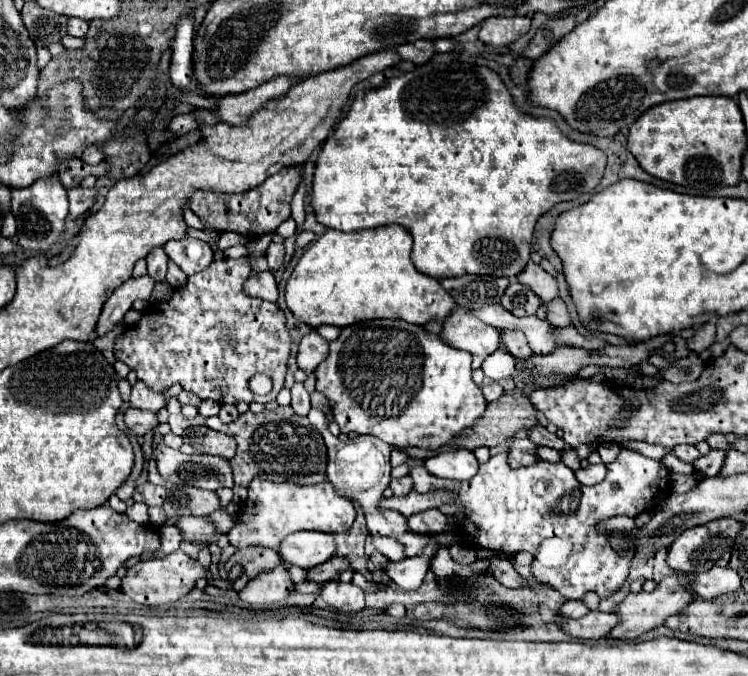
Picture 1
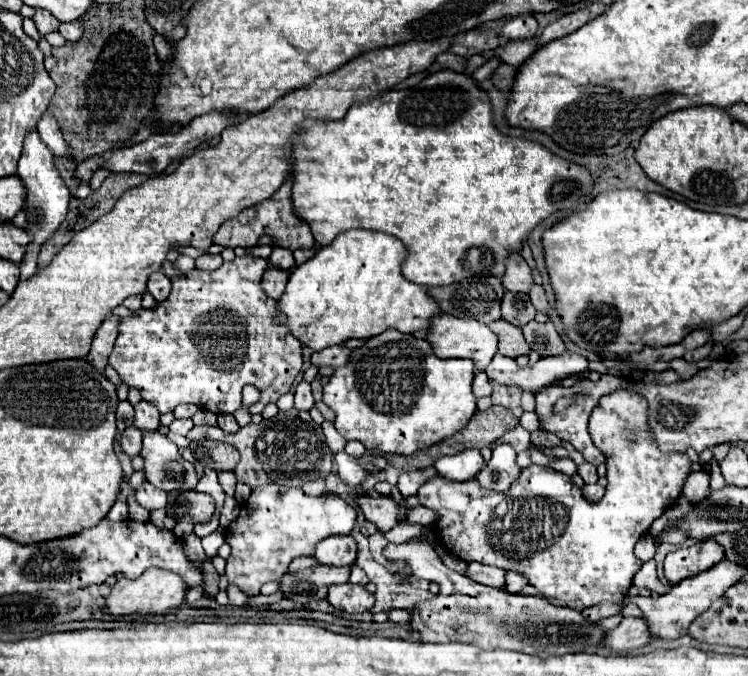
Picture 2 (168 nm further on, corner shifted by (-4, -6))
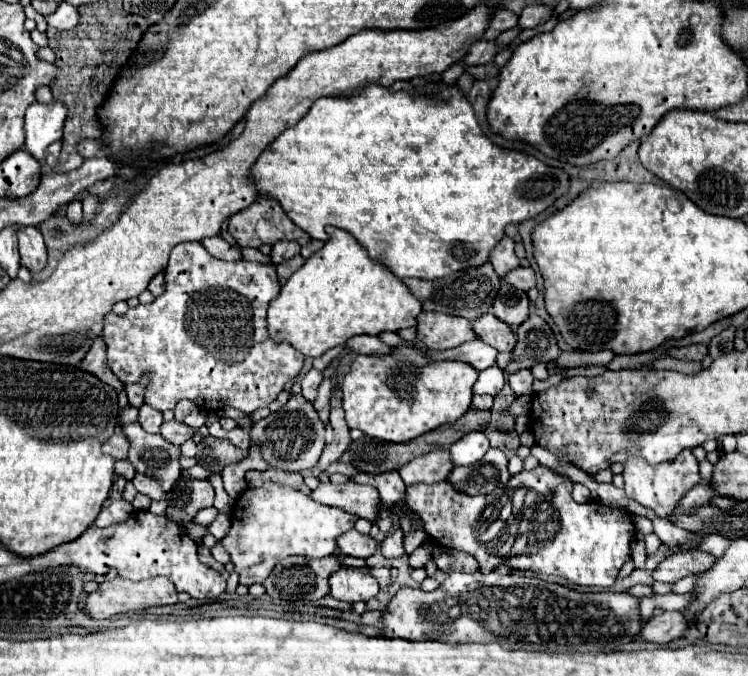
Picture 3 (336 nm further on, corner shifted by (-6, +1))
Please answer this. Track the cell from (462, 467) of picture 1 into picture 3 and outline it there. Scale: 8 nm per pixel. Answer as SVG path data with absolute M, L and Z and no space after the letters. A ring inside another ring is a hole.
M482 431L468 433L468 435L464 435L460 441L456 441L456 443L450 447L452 465L454 465L454 467L472 465L472 463L480 461L488 449L490 449L490 445L488 445L486 433L482 433Z

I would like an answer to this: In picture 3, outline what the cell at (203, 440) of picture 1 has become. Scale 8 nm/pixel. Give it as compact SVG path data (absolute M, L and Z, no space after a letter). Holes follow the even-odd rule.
M206 437L200 443L206 449L206 455L210 455L214 461L218 461L220 465L230 465L230 463L238 463L244 459L244 451L238 449L236 445L232 445L228 439L214 439L214 437Z

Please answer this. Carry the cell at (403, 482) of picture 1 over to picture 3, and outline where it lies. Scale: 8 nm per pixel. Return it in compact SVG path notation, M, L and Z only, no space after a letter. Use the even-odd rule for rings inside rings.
M436 449L406 463L398 473L406 483L406 487L410 487L418 483L432 485L436 481L444 481L450 475L450 471L452 471L452 463L448 461L448 451Z

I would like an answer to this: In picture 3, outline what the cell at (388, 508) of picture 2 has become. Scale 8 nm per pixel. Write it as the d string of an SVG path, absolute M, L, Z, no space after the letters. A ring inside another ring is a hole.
M354 481L344 483L320 483L312 497L324 505L340 507L352 515L376 521L380 515L380 493L372 485L358 485Z

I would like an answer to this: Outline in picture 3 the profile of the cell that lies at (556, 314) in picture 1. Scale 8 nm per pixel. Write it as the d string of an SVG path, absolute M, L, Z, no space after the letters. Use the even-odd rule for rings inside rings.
M518 267L512 273L508 273L504 277L504 281L522 289L522 291L528 291L528 289L536 287L536 273L534 273L532 267Z

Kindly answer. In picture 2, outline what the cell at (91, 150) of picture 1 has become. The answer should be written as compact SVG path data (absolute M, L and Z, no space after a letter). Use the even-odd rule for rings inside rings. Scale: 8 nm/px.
M44 112L44 114L42 114L42 120L38 122L38 132L40 132L42 140L50 146L50 150L52 150L56 156L66 156L68 148L66 148L66 144L64 144L62 132L60 132L54 116L50 116L50 112Z

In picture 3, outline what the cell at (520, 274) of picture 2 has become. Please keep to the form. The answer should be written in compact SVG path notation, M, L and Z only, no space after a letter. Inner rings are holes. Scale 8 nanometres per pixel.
M504 237L500 241L500 245L496 245L496 251L492 251L490 263L494 265L494 271L498 273L498 277L504 277L504 273L516 269L520 265L520 259L514 253L514 239Z

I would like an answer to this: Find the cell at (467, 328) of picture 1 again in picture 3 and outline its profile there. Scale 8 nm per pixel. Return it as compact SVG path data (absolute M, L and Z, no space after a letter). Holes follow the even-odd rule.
M420 313L416 343L428 351L446 351L460 347L462 343L480 339L472 329L472 323L464 317L446 313Z

